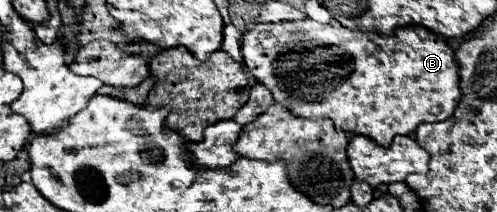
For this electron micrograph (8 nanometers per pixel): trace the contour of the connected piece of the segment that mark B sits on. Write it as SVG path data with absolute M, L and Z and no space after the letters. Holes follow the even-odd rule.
M311 18L279 24L253 24L251 30L243 34L241 52L253 78L269 88L273 100L285 106L291 114L309 120L329 118L337 130L367 136L383 148L387 148L397 134L411 136L423 122L443 122L453 114L461 98L453 50L441 36L421 26L405 26L397 28L391 36L381 36L373 32L345 30L337 20L331 20L327 26L321 26ZM341 60L351 60L351 64L345 68Z

